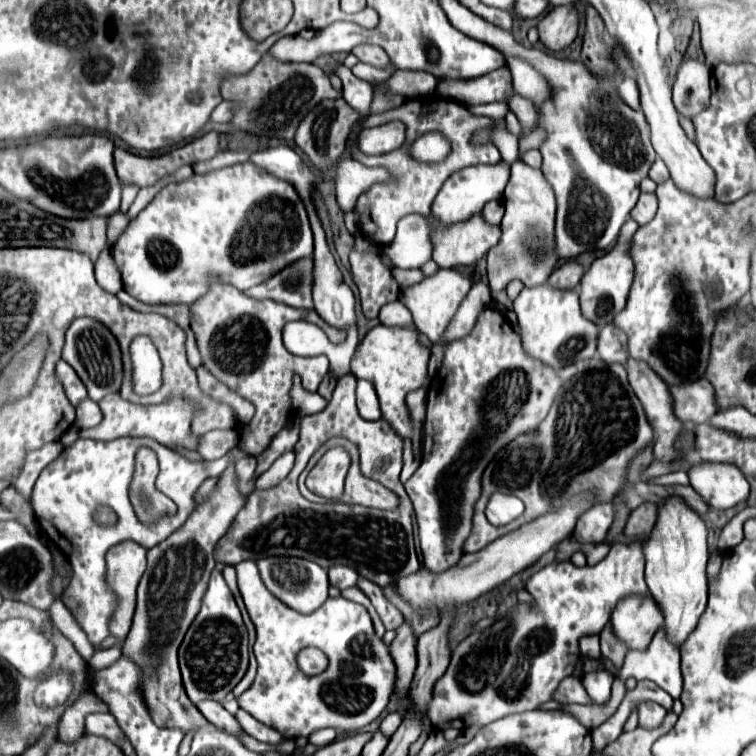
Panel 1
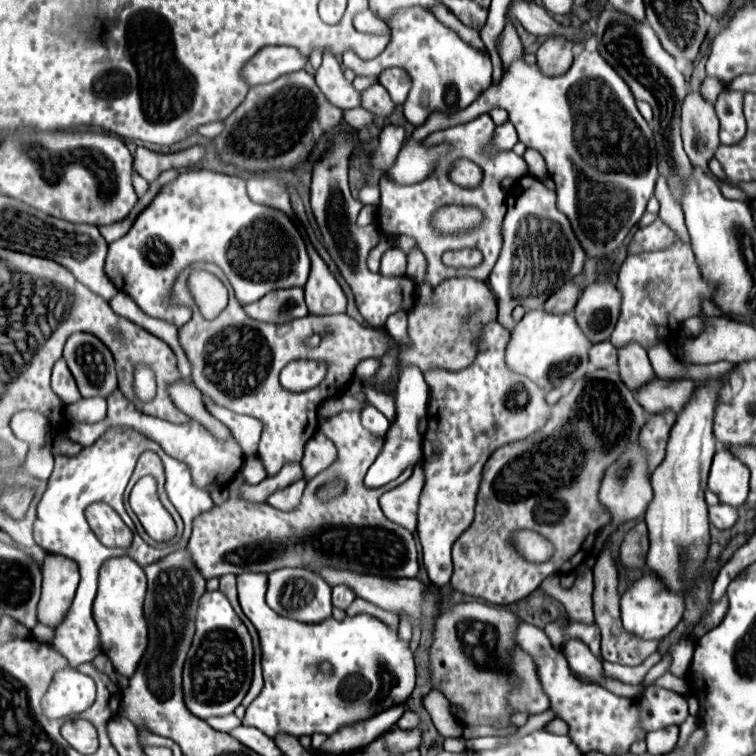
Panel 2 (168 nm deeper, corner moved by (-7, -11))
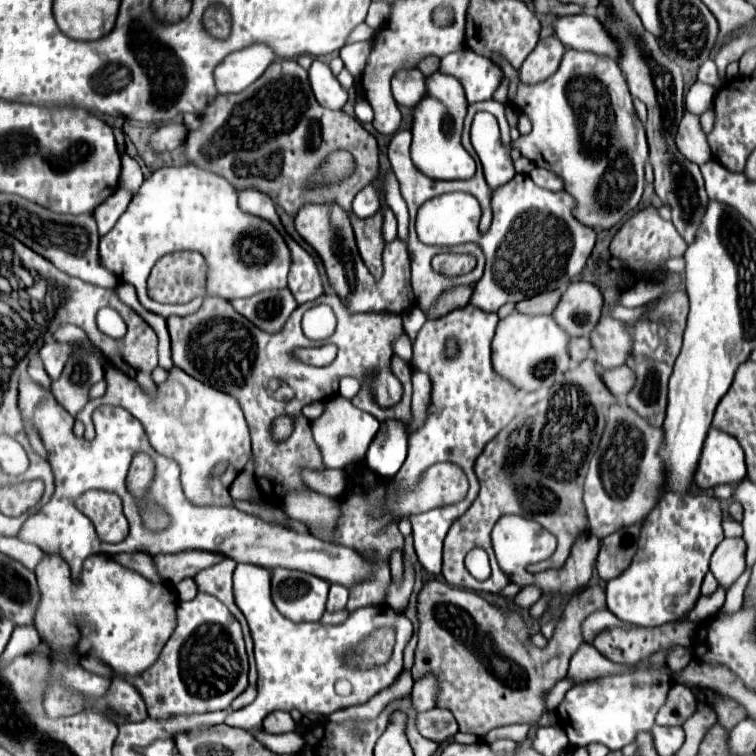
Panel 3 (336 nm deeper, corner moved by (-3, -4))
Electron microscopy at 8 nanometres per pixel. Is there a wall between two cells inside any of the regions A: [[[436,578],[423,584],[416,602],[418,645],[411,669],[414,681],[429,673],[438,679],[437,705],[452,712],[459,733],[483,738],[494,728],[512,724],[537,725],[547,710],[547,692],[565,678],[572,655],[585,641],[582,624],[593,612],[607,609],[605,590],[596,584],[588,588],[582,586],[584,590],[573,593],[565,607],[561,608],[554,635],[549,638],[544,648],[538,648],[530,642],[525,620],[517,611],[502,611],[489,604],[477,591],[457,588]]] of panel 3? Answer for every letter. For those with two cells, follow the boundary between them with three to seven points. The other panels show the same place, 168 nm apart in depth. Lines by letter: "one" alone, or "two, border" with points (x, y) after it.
A: one

